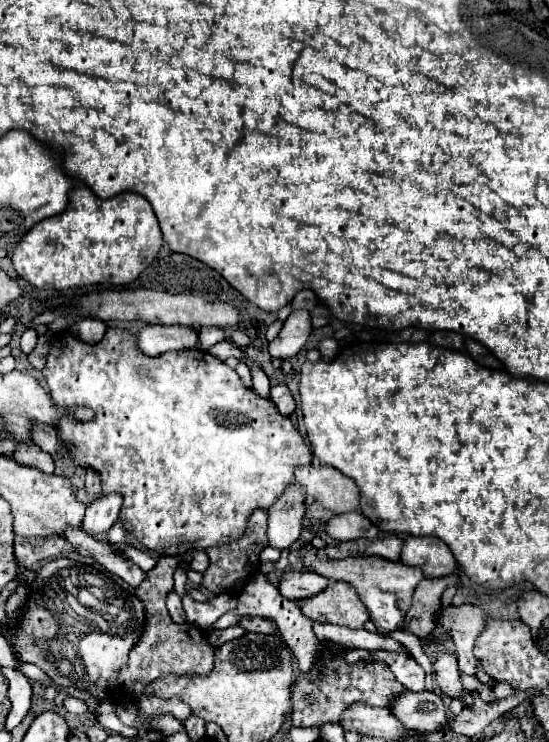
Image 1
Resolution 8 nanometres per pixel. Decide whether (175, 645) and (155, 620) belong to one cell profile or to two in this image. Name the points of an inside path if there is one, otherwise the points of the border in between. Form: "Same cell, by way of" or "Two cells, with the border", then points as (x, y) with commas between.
Same cell, by way of (169, 632)

